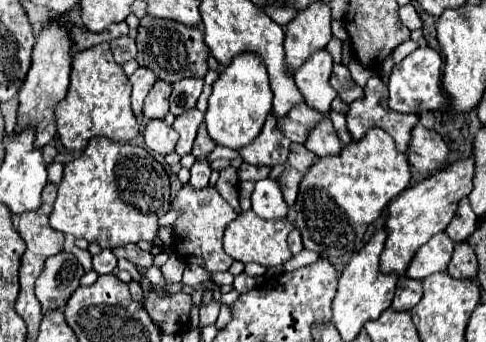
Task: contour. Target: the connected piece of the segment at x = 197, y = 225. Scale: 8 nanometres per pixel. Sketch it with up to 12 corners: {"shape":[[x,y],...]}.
{"shape":[[185,184],[171,250],[185,264],[229,270],[221,238],[239,214],[211,186]]}

